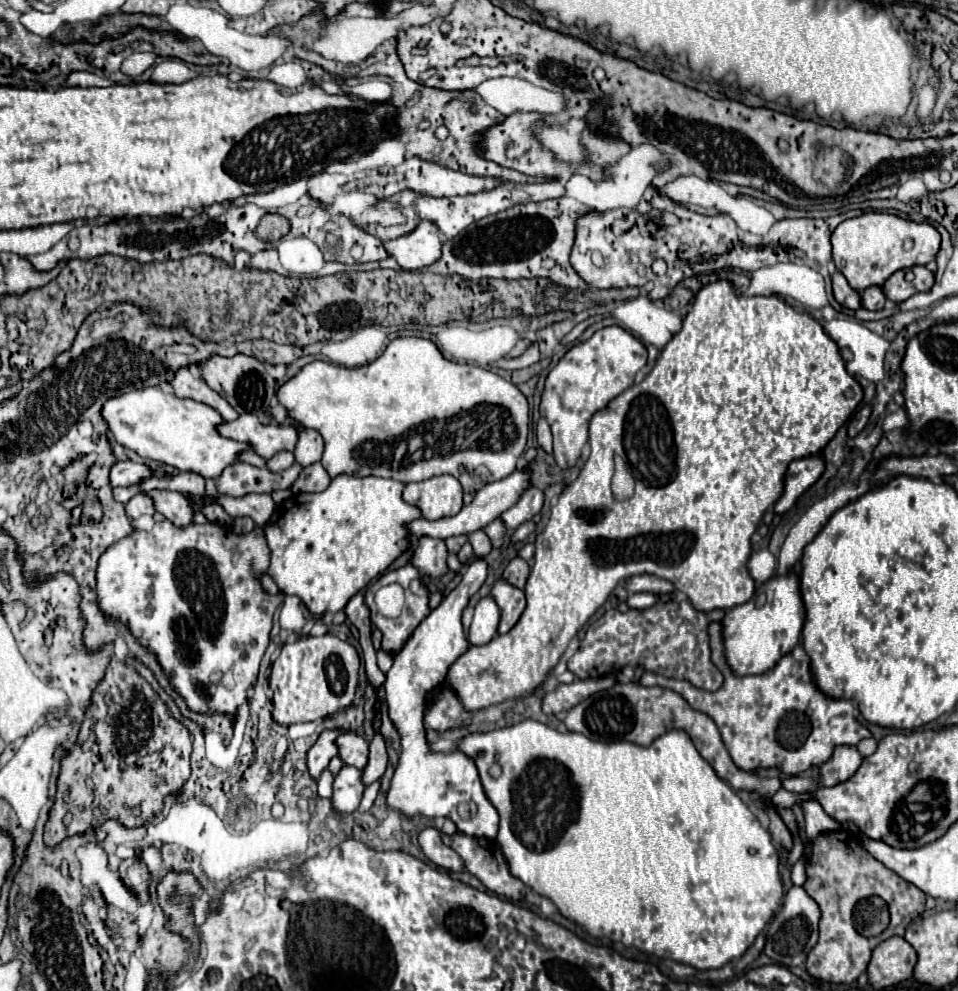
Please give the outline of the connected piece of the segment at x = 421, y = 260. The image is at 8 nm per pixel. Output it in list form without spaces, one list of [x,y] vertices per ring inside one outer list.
[[[420,221],[408,235],[384,241],[384,247],[402,269],[422,269],[440,259],[442,237],[430,221]]]

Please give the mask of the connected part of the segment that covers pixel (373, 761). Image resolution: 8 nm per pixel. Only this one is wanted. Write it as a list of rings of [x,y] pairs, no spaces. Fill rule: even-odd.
[[[376,715],[374,719],[374,729],[376,729],[376,735],[370,743],[370,757],[368,757],[368,765],[362,769],[362,783],[364,785],[370,785],[374,781],[378,781],[384,771],[386,771],[386,763],[388,763],[388,755],[386,755],[386,743],[384,743],[384,737],[380,735],[380,715]]]

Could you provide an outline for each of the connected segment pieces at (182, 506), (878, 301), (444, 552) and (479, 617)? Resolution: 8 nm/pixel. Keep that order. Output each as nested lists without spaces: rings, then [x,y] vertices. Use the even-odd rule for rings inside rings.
[[[152,489],[146,495],[150,495],[150,499],[154,501],[154,509],[162,513],[168,521],[176,523],[178,527],[186,527],[192,523],[194,511],[188,505],[184,495],[168,491],[168,489]]]
[[[868,287],[866,291],[860,293],[860,299],[862,299],[862,307],[870,309],[870,311],[876,311],[876,309],[882,309],[884,307],[884,293],[880,287]]]
[[[420,537],[418,547],[410,557],[410,563],[420,571],[420,575],[442,577],[448,573],[446,557],[448,557],[448,549],[442,539]]]
[[[492,595],[480,599],[474,607],[474,619],[470,625],[470,635],[468,641],[472,645],[486,645],[492,641],[492,637],[498,631],[498,621],[500,621],[500,609]]]

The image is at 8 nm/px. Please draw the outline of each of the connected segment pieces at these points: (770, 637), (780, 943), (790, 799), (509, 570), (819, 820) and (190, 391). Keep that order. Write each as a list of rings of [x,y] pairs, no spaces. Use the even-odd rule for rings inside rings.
[[[776,575],[764,583],[758,593],[748,603],[730,609],[722,621],[726,663],[730,663],[734,675],[760,675],[770,671],[770,667],[774,667],[782,655],[796,647],[804,625],[806,613],[796,575]],[[758,593],[764,595],[764,605],[758,605]]]
[[[792,887],[786,897],[784,903],[780,907],[780,911],[774,915],[772,923],[768,925],[768,939],[766,939],[766,955],[774,961],[780,963],[784,967],[794,967],[800,965],[808,951],[816,945],[818,941],[818,921],[820,921],[820,909],[814,903],[814,899],[810,899],[806,895],[806,891],[802,887]]]
[[[780,789],[780,791],[772,797],[772,803],[774,803],[776,807],[792,807],[794,803],[798,803],[798,801],[802,801],[802,799],[806,799],[806,797],[810,797],[810,795],[798,795],[798,793],[790,793],[790,791],[786,791],[786,789]]]
[[[514,557],[514,559],[508,563],[508,567],[504,569],[502,579],[508,581],[510,585],[518,587],[518,589],[524,589],[526,581],[528,581],[528,575],[530,575],[528,563],[526,563],[522,557]]]
[[[806,799],[800,803],[802,811],[804,811],[804,819],[806,819],[806,837],[808,837],[808,847],[810,841],[822,833],[828,833],[828,831],[836,831],[840,829],[840,823],[834,821],[832,817],[828,817],[822,809],[822,805],[816,801],[816,799]]]
[[[182,367],[182,371],[174,373],[174,379],[170,381],[170,385],[172,385],[176,397],[194,399],[194,401],[210,405],[222,415],[224,421],[234,421],[239,417],[239,414],[230,407],[230,403],[226,399],[222,399],[216,391],[212,391],[202,379],[192,377],[186,367]]]

